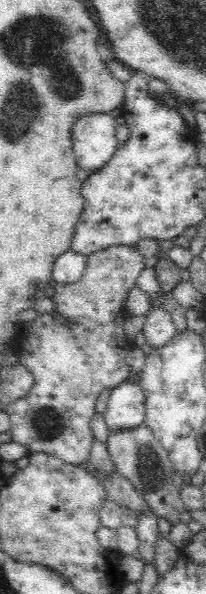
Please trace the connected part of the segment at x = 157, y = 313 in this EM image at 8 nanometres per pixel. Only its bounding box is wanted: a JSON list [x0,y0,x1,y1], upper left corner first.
[142,305,177,349]

